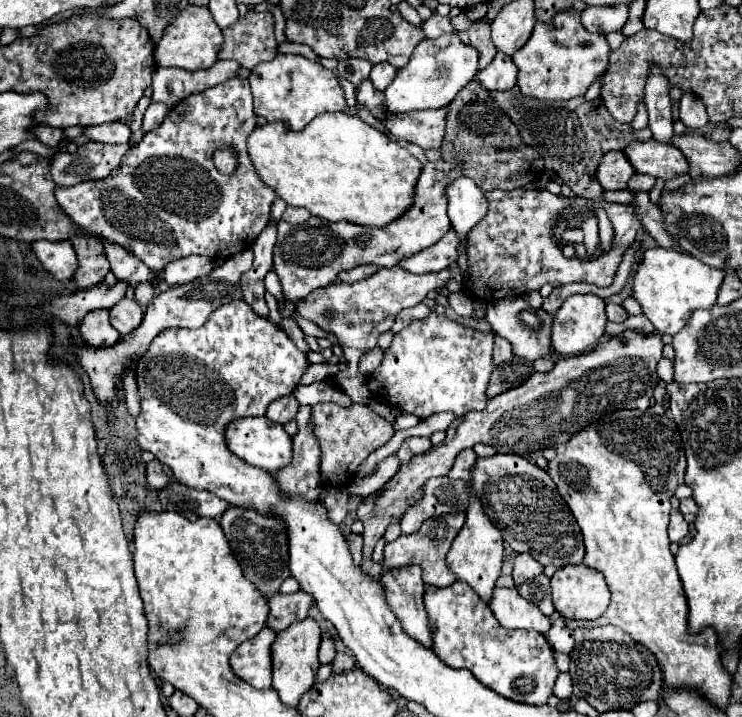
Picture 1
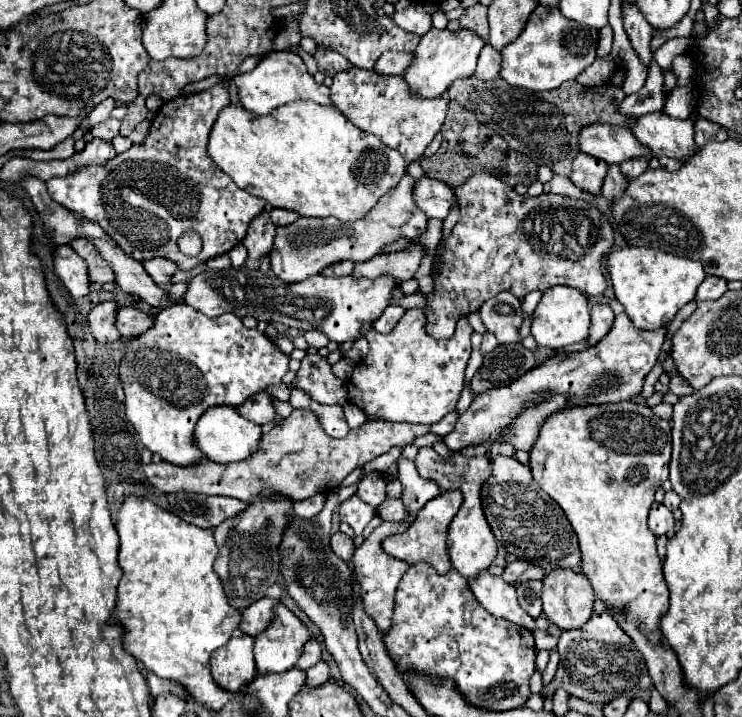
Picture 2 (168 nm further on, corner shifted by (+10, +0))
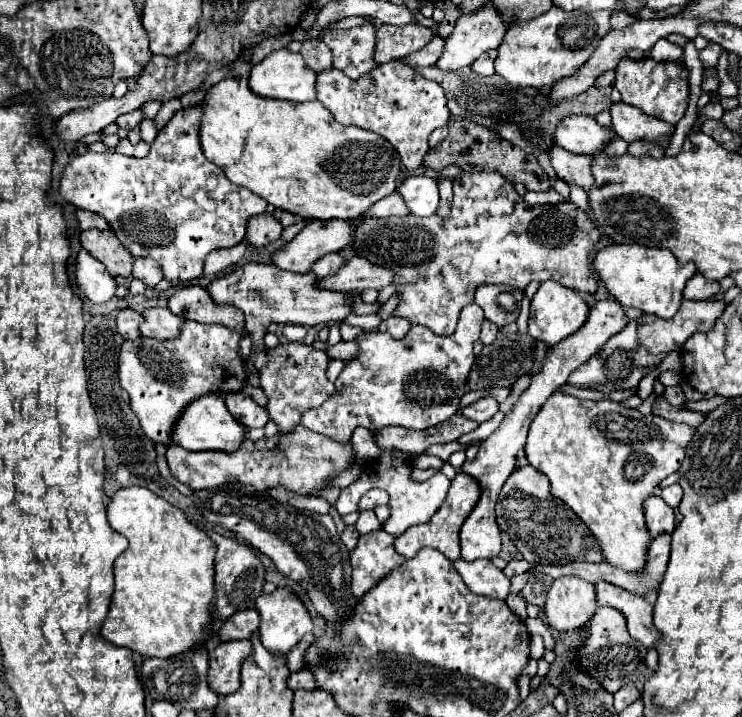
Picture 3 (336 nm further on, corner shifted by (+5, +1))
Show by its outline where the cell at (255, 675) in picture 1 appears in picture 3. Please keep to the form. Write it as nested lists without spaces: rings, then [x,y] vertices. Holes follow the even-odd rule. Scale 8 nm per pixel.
[[[233,640],[217,644],[209,650],[209,688],[219,694],[227,696],[239,690],[239,672],[241,662],[251,654],[249,640]]]

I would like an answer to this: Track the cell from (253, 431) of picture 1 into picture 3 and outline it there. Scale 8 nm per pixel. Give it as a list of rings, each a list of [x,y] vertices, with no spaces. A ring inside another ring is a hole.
[[[203,394],[189,402],[189,406],[183,408],[179,420],[173,426],[171,442],[185,448],[185,450],[223,450],[233,452],[237,450],[237,444],[245,440],[245,428],[237,424],[237,420],[225,410],[225,402],[217,394]]]

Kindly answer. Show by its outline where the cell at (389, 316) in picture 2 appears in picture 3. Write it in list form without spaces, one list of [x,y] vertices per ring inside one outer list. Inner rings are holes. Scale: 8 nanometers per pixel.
[[[393,316],[393,318],[389,318],[389,320],[385,320],[385,322],[381,324],[381,330],[383,330],[383,332],[389,332],[395,340],[403,338],[409,328],[411,328],[411,324],[405,322],[405,318],[397,318],[397,316]]]

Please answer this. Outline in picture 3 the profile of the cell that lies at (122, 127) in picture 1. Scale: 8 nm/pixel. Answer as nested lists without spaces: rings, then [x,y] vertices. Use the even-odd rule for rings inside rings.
[[[135,110],[135,112],[129,112],[129,114],[121,116],[121,118],[117,118],[117,124],[119,124],[121,128],[131,130],[131,128],[137,128],[137,126],[141,124],[141,120],[143,120],[143,118],[145,118],[145,116],[143,116],[143,112],[141,112],[141,110]]]

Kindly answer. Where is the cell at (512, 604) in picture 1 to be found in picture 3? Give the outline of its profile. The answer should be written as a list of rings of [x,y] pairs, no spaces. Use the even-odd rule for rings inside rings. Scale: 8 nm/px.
[[[463,558],[453,562],[455,570],[461,574],[463,582],[475,592],[491,598],[505,600],[509,594],[509,578],[491,560],[465,562]]]

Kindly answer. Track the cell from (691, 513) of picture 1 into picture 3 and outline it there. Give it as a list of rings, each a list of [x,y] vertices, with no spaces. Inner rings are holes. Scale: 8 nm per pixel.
[[[679,484],[667,486],[667,488],[663,488],[661,498],[663,498],[671,508],[675,508],[675,506],[679,506],[679,502],[681,502],[681,498],[683,498],[683,490],[681,490]]]

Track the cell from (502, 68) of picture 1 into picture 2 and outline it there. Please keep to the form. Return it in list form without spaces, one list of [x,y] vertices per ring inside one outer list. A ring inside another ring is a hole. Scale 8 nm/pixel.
[[[484,45],[484,49],[480,51],[480,59],[478,59],[478,67],[476,67],[476,77],[480,81],[492,81],[500,75],[500,67],[502,67],[502,57],[496,49],[492,49],[490,45]]]

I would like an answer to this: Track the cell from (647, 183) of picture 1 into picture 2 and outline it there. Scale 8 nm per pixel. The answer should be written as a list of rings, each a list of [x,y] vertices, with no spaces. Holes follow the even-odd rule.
[[[630,159],[628,163],[622,163],[620,169],[626,179],[634,179],[648,169],[648,159]]]

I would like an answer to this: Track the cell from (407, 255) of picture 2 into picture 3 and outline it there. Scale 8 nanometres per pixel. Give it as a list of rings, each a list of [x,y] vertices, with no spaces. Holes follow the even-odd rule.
[[[353,256],[337,270],[337,274],[321,278],[317,288],[333,290],[333,292],[353,292],[353,290],[365,290],[365,288],[381,290],[389,286],[391,280],[393,280],[393,274],[389,274],[389,270],[381,270],[381,266],[369,266],[365,258]]]

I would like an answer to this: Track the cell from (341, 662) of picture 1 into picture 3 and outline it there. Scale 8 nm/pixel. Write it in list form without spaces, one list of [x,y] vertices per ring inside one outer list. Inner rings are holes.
[[[299,670],[299,672],[293,672],[289,678],[287,678],[287,686],[291,690],[297,690],[297,688],[303,688],[303,690],[315,690],[315,682],[313,682],[313,674],[309,674],[309,670]]]

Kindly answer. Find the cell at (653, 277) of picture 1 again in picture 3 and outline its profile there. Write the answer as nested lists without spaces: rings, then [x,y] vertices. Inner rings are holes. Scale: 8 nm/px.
[[[613,244],[595,254],[593,260],[595,274],[599,282],[609,290],[609,294],[621,304],[639,308],[647,314],[655,314],[659,318],[671,318],[681,300],[685,282],[697,272],[693,262],[679,262],[679,258],[665,248],[649,248],[641,244]]]

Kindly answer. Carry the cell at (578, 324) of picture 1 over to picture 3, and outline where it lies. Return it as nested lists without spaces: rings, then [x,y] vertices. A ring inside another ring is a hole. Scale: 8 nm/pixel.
[[[543,282],[535,292],[535,296],[531,298],[531,314],[527,330],[535,340],[553,346],[563,338],[567,338],[569,334],[577,332],[585,324],[587,316],[589,316],[589,306],[575,290],[565,288],[559,282]]]

